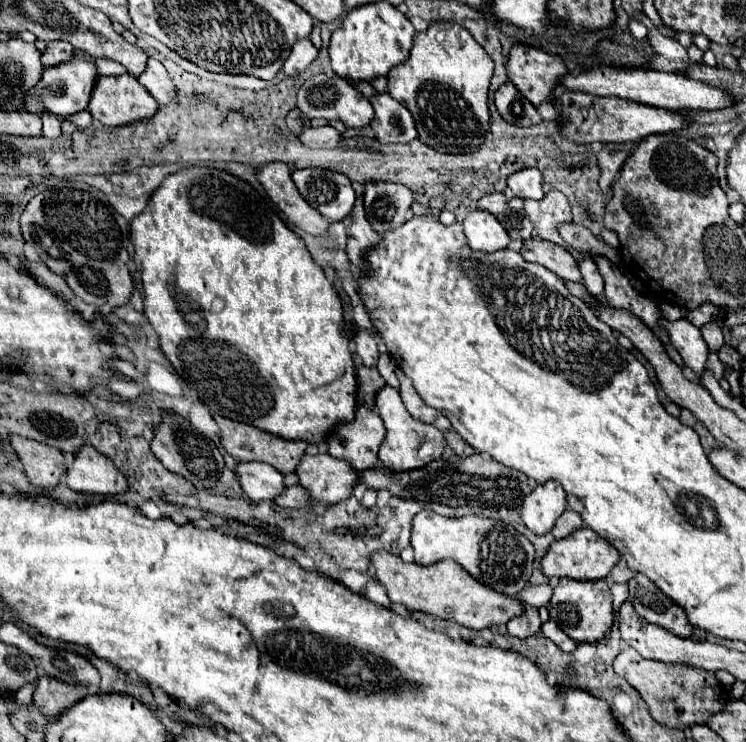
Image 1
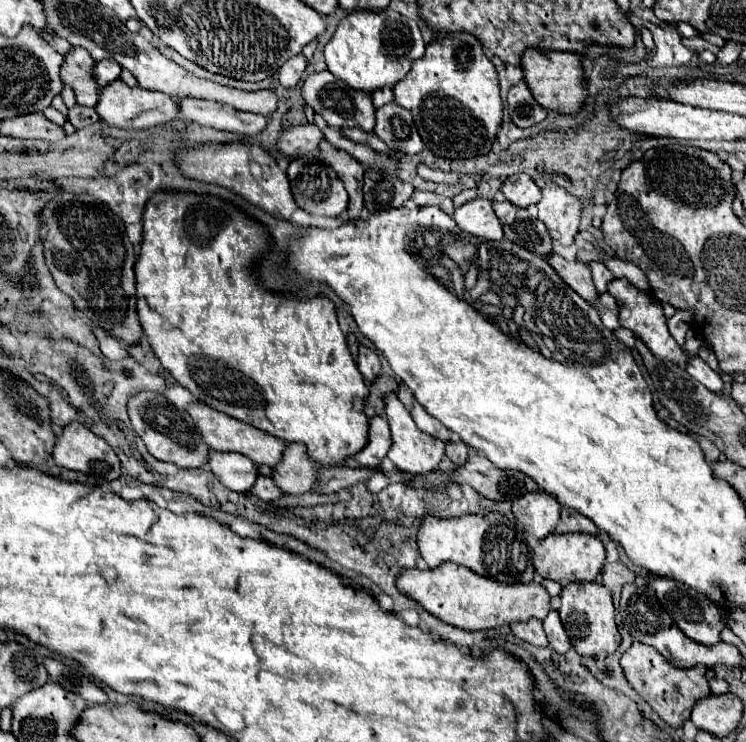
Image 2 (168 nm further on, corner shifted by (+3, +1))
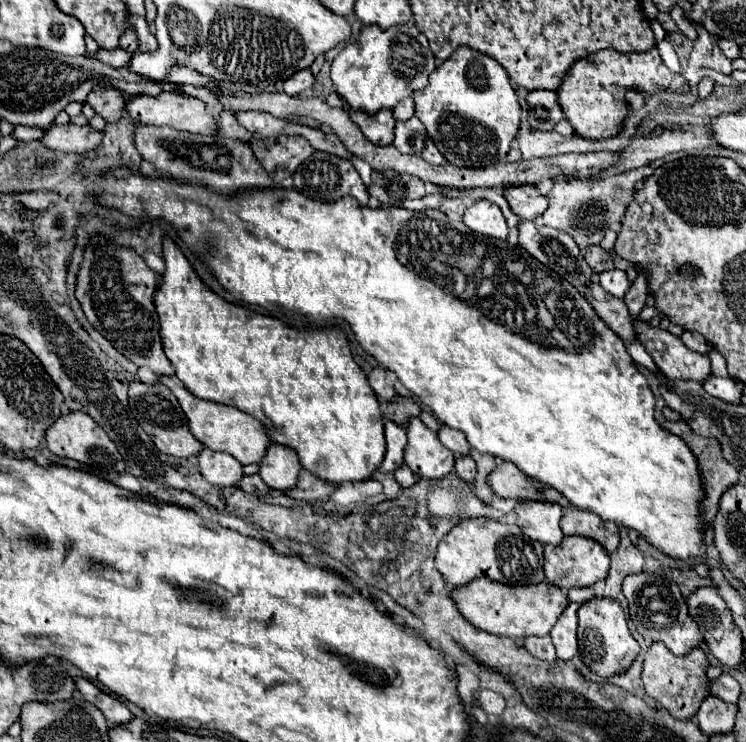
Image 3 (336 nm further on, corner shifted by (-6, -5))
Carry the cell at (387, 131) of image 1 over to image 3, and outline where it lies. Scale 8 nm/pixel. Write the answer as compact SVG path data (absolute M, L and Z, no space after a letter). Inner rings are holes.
M417 118L397 122L393 146L403 154L421 156L423 160L427 160L431 164L443 164L443 160L445 160L443 154L435 148L433 140L427 136L425 126Z

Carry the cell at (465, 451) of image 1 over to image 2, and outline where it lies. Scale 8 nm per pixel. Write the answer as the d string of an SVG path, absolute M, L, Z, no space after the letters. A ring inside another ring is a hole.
M454 440L454 442L446 442L446 456L456 464L456 466L462 466L466 460L468 460L468 446L460 440Z

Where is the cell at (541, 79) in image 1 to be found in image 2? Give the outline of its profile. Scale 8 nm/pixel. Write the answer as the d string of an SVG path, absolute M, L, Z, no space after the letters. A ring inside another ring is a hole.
M528 48L522 54L522 72L524 82L528 84L534 100L544 106L544 110L558 110L558 112L578 112L586 98L586 76L582 72L582 62L578 54L572 52L554 52L554 50L532 50Z

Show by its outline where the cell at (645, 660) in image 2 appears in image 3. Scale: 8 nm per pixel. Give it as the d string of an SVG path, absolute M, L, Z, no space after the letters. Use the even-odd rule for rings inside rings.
M653 642L647 650L641 678L651 698L655 698L661 706L665 706L675 718L685 720L691 718L699 710L703 698L709 696L707 692L709 678L705 676L707 668L709 668L709 660L701 648L693 648L687 656L675 656L665 644Z

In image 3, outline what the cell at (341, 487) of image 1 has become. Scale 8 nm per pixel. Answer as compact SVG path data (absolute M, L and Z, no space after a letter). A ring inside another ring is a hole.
M269 444L263 460L259 462L261 480L269 488L283 490L283 492L295 486L299 470L301 470L301 464L299 464L299 458L295 456L295 450L281 444Z

